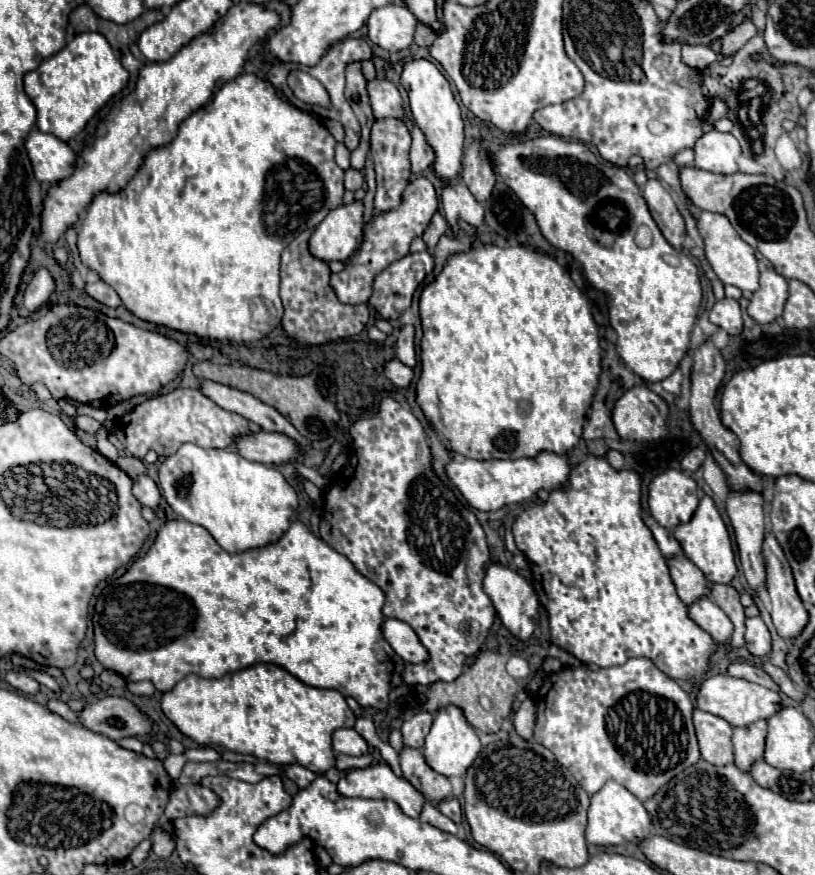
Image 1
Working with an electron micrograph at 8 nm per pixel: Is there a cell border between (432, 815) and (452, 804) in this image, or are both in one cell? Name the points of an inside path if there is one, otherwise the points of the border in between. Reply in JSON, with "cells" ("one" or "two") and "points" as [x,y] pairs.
{"cells":"two","points":[[437,806],[442,814],[445,814],[450,820],[461,826]]}

